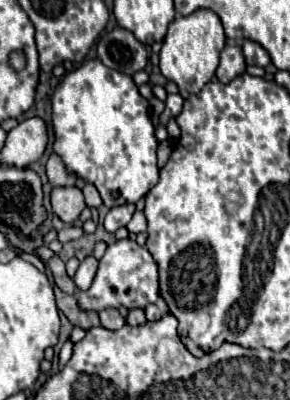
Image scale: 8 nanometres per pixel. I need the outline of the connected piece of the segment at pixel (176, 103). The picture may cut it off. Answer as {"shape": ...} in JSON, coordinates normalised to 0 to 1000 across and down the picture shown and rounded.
{"shape":[[[579,235],[572,250],[572,268],[559,288],[552,290],[552,305],[559,313],[576,315],[579,303],[621,285],[628,278],[628,263],[634,248],[621,235]]]}

